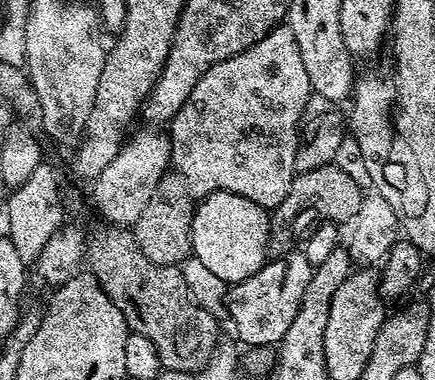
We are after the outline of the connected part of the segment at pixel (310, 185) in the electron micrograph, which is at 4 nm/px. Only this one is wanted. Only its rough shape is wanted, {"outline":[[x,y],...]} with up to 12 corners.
{"outline":[[334,164],[291,179],[268,255],[356,216],[364,187]]}

